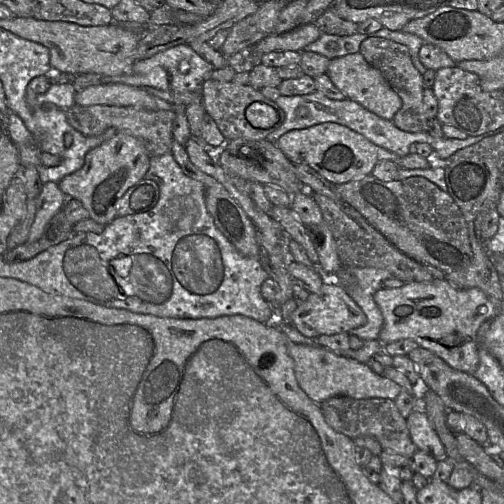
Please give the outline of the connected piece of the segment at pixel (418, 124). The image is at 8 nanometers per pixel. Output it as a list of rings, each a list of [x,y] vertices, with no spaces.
[[[369,37],[362,41],[360,53],[371,66],[382,73],[402,100],[402,106],[393,118],[395,126],[411,133],[427,132],[428,118],[423,102],[423,74],[414,66],[408,47],[393,40]]]

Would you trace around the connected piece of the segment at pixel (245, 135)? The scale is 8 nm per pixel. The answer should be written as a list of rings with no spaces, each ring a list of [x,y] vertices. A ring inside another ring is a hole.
[[[206,79],[202,83],[202,102],[205,108],[205,112],[208,113],[213,118],[220,132],[225,137],[226,142],[231,142],[236,139],[243,139],[245,141],[257,141],[257,140],[266,139],[267,135],[269,135],[273,130],[275,130],[284,121],[284,118],[285,118],[284,111],[278,106],[276,101],[266,98],[265,96],[263,96],[260,90],[254,89],[249,84],[241,85],[233,81],[219,82],[213,79]],[[253,102],[263,102],[263,103],[267,102],[272,105],[276,105],[279,108],[279,112],[281,116],[281,119],[279,119],[277,123],[280,123],[280,124],[276,124],[275,127],[273,126],[267,129],[260,129],[260,128],[253,127],[247,121],[245,116],[246,108]]]

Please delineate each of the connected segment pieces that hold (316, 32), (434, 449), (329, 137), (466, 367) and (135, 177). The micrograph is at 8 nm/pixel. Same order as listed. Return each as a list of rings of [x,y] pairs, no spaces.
[[[303,24],[283,34],[269,35],[251,48],[260,54],[274,51],[302,52],[307,45],[315,42],[321,34],[320,29],[314,24]]]
[[[418,407],[408,416],[407,427],[418,450],[428,453],[437,462],[447,457],[443,443],[422,408]]]
[[[324,122],[314,126],[291,130],[280,136],[276,146],[294,164],[307,164],[327,181],[338,185],[371,174],[381,160],[391,160],[400,168],[427,169],[432,158],[424,158],[418,153],[398,156],[377,146],[354,130],[335,122]]]
[[[434,279],[431,282],[409,282],[400,288],[380,288],[374,294],[374,301],[383,315],[383,326],[378,340],[382,345],[411,339],[419,347],[430,350],[440,356],[452,368],[473,374],[479,365],[479,346],[476,339],[479,327],[488,319],[494,318],[493,305],[479,288],[458,289],[446,279]]]
[[[117,131],[111,138],[91,149],[85,156],[83,166],[65,176],[59,188],[67,199],[77,199],[89,212],[89,218],[107,225],[117,217],[119,200],[125,192],[145,177],[150,156],[144,144],[135,136]]]

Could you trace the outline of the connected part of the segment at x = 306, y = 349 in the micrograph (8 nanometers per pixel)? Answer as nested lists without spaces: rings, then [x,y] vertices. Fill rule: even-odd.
[[[290,341],[288,352],[294,361],[294,371],[300,387],[317,404],[335,396],[395,400],[403,391],[400,385],[376,374],[367,364],[338,355],[320,345],[297,344]]]

